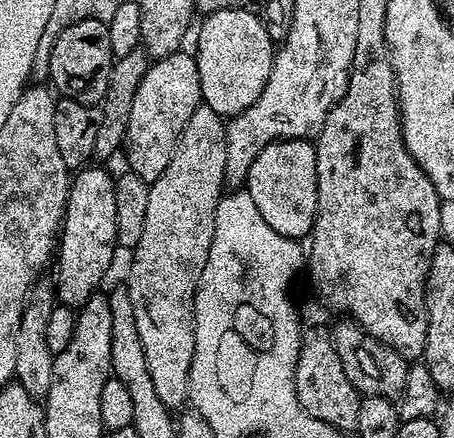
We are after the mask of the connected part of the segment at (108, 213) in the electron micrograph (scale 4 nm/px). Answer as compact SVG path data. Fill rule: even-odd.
M84 166L79 169L71 177L69 186L68 186L68 201L64 207L64 222L58 233L58 251L54 256L54 268L56 264L56 284L54 283L54 291L56 293L56 299L59 301L63 307L70 308L73 310L78 310L80 307L86 303L90 297L92 297L95 292L101 287L100 283L104 280L104 275L112 268L112 259L115 258L116 252L118 253L118 245L116 243L116 222L115 222L115 184L113 174L107 172L104 169L104 166L96 166L100 168L92 168L93 166Z

